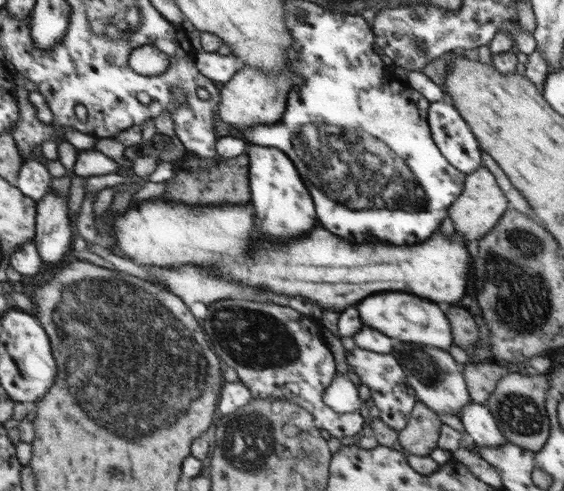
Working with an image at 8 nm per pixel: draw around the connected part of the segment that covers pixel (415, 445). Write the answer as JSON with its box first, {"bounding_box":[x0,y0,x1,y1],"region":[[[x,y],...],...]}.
{"bounding_box":[398,400,442,456],"region":[[[417,400],[406,427],[398,431],[399,442],[408,455],[428,456],[440,441],[441,429],[442,423],[437,413]]]}

